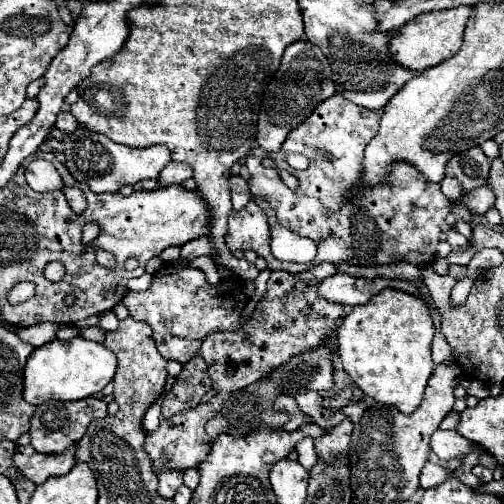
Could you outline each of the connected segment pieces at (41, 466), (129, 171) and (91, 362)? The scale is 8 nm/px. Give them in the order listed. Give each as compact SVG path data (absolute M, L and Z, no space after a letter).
M17 446L13 454L13 464L27 480L43 484L51 476L63 476L75 466L73 450L63 454L39 454L33 446Z
M81 126L73 132L63 132L63 138L59 144L63 148L65 166L71 172L71 176L87 184L95 194L117 192L125 184L137 184L145 178L157 178L163 166L171 160L167 146L155 144L149 148L129 148L109 140L103 134L91 132Z
M71 338L67 342L53 340L35 348L25 364L23 372L23 400L41 404L47 400L81 400L89 398L105 388L115 376L117 358L103 344L83 338Z

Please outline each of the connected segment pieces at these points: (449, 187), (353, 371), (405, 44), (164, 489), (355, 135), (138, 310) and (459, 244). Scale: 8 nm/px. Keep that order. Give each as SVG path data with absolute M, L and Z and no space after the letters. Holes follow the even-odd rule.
M445 176L439 184L441 184L443 194L445 194L449 200L457 200L457 198L459 198L459 190L461 190L461 186L459 186L459 180L457 180L457 178L449 178L449 176Z
M387 288L367 304L355 306L337 328L337 348L345 372L379 404L393 404L411 414L423 400L423 390L433 374L431 340L435 326L425 302L407 292Z
M457 6L457 8L449 8L449 10L439 10L439 12L427 12L427 14L419 14L415 16L411 22L403 24L401 28L393 30L389 34L389 52L391 58L411 70L411 72L423 72L439 62L443 62L445 58L453 56L463 40L463 30L465 24L471 16L471 6Z
M163 470L163 474L159 474L159 494L163 498L173 498L181 484L183 474L179 474L179 470Z
M333 94L331 98L323 100L315 108L315 112L299 128L295 128L287 136L285 144L281 146L279 152L265 154L265 150L261 150L261 148L250 150L245 166L251 174L248 184L252 199L245 206L245 210L229 214L229 230L227 230L227 236L225 236L227 248L231 252L235 252L235 250L253 250L253 252L257 252L257 256L267 260L267 266L271 270L287 270L291 274L311 270L313 266L317 266L321 262L331 262L331 264L347 262L347 264L353 264L353 266L381 266L381 264L393 264L397 258L401 258L401 260L405 260L409 264L415 264L419 268L431 266L437 258L437 244L439 244L439 234L441 234L439 226L453 208L453 204L447 202L447 198L443 198L443 194L439 190L439 184L425 182L413 166L409 166L405 162L399 162L399 164L393 166L391 176L385 184L375 186L373 190L365 190L363 194L355 194L355 198L353 198L353 194L349 194L351 186L355 186L359 182L359 172L361 172L361 164L363 164L363 150L369 144L369 140L375 136L379 118L381 118L379 110L361 108L361 106L353 104L351 100L343 98L341 94ZM317 150L329 152L333 156L333 160L327 162L323 156L317 154ZM291 152L305 154L311 160L309 168L301 170L301 172L293 170L285 160L285 156L291 154ZM265 156L273 160L275 163L273 167L267 168L261 164ZM281 170L287 170L289 174L299 178L299 188L297 190L289 190L283 184L283 180L279 176ZM257 198L263 198L263 200L269 202L271 210L277 216L277 222L281 226L285 226L287 230L291 230L299 236L307 236L317 244L317 256L315 256L313 262L309 262L309 264L281 262L271 254L271 248L269 248L269 244L271 244L271 226L269 226L269 218L267 218L265 210L255 202Z
M163 264L161 270L153 274L153 282L145 292L129 292L123 298L129 314L137 320L149 322L153 328L157 350L167 360L177 360L185 364L191 360L201 340L209 332L235 330L241 324L241 310L247 304L247 296L243 292L241 280L221 280L219 286L207 284L207 278L197 268L183 268L175 264Z
M451 228L451 230L447 232L447 242L451 244L451 248L461 248L461 250L469 248L469 240L467 240L465 236L461 236L455 228Z

